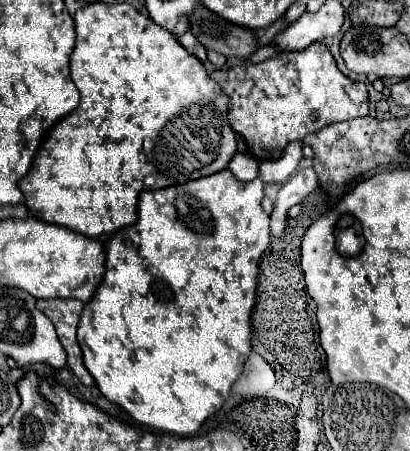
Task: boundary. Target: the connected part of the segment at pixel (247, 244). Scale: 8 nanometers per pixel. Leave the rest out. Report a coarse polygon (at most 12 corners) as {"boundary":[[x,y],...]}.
{"boundary":[[260,163],[142,191],[78,343],[102,395],[194,435],[252,345]]}

